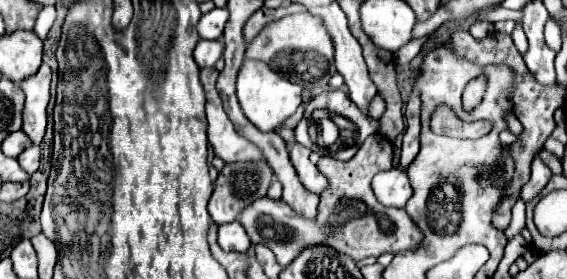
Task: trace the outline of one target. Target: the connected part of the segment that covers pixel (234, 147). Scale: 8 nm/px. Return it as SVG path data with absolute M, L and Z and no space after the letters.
M203 68L201 70L201 84L205 88L207 96L207 138L209 144L213 146L213 152L223 160L223 162L257 162L265 160L263 152L249 142L245 136L241 136L233 122L227 118L221 98L217 94L217 76L219 72L215 68Z

